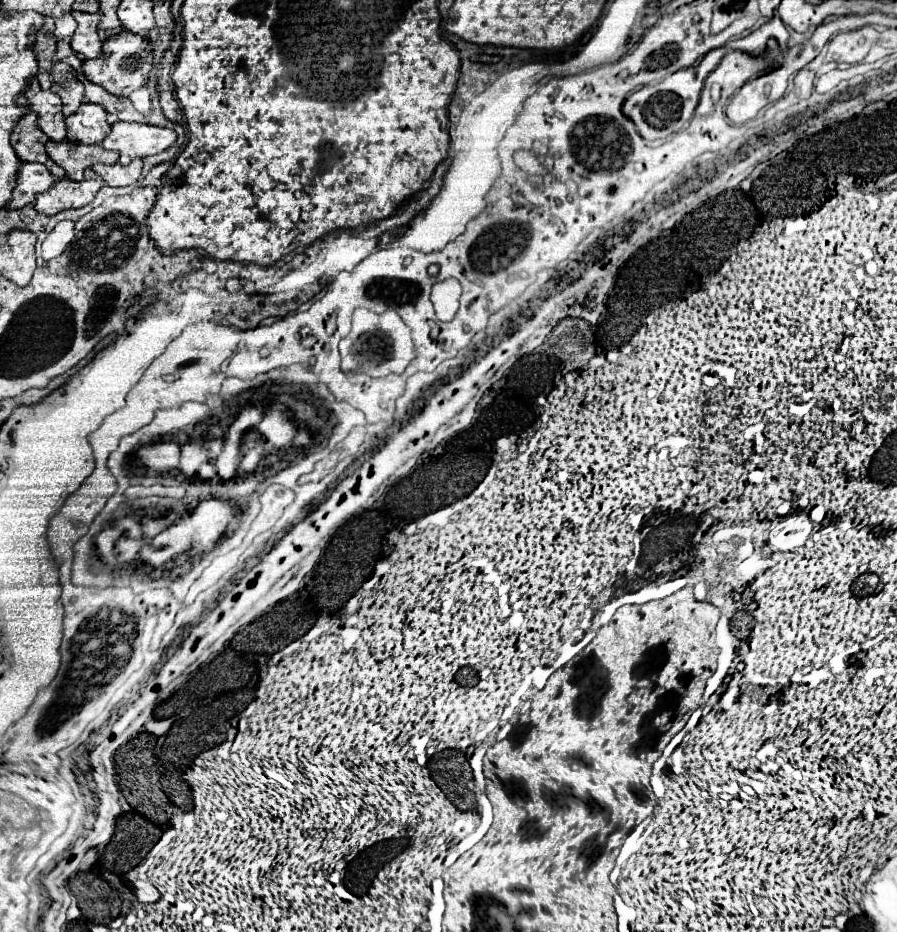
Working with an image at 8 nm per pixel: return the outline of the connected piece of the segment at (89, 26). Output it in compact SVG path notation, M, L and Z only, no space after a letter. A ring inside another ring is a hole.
M72 11L74 19L78 21L78 29L72 35L72 49L80 53L84 59L96 59L102 57L102 41L98 37L98 23L100 23L100 13L78 13Z

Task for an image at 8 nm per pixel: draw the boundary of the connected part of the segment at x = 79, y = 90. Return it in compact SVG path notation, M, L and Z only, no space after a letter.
M58 61L52 67L50 81L52 81L52 91L62 99L64 117L76 113L78 107L82 105L82 99L84 99L84 85L78 79L76 71L70 65Z

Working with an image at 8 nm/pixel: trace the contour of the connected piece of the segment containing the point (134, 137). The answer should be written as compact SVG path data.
M118 121L112 125L110 135L102 141L102 147L108 151L118 151L128 159L144 159L166 151L176 141L176 133L164 127L146 125L146 123L124 123Z

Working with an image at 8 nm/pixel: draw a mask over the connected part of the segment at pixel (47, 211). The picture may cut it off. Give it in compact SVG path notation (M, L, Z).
M92 169L84 171L82 181L70 181L70 179L60 179L52 189L36 197L34 209L42 215L56 215L64 209L78 209L88 205L98 189L104 185L102 177L98 177Z

